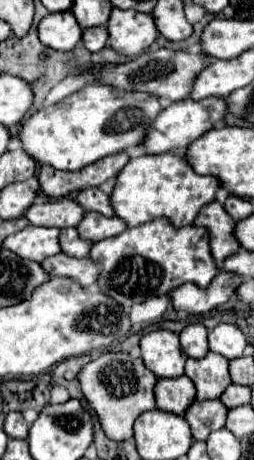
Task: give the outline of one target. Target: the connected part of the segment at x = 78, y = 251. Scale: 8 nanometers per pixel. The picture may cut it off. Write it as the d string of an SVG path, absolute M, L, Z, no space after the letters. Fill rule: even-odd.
M69 228L69 230L61 230L61 236L59 236L59 242L61 242L61 248L65 254L69 256L75 256L75 258L85 258L93 246L93 242L85 242L75 228Z

